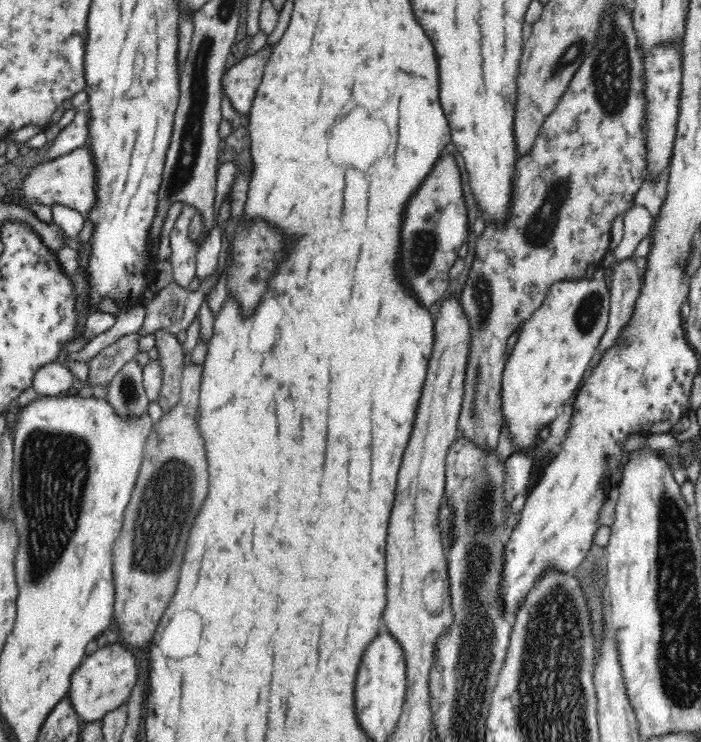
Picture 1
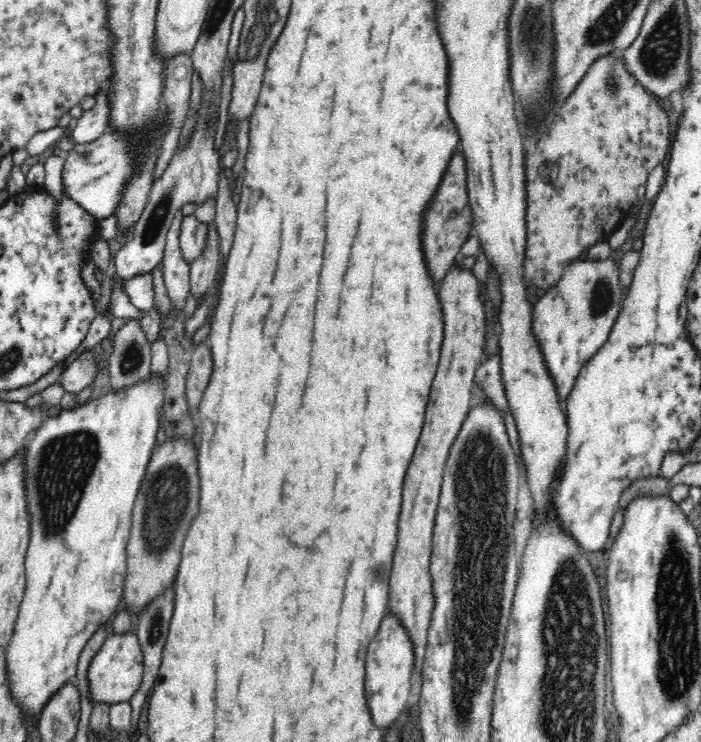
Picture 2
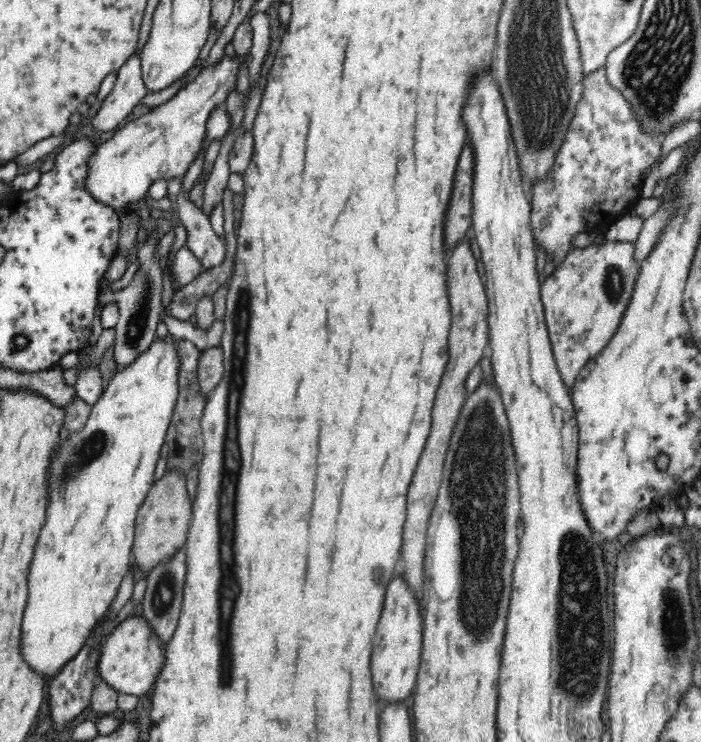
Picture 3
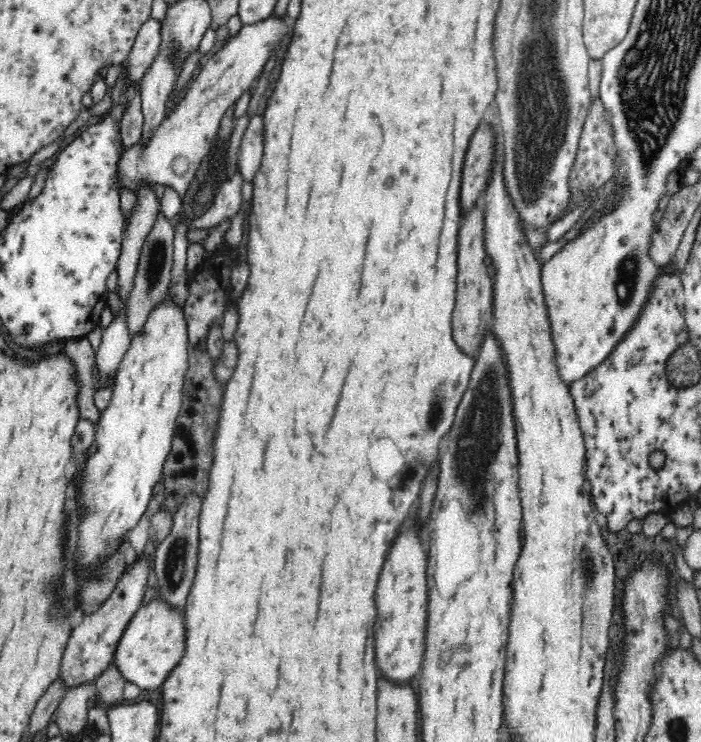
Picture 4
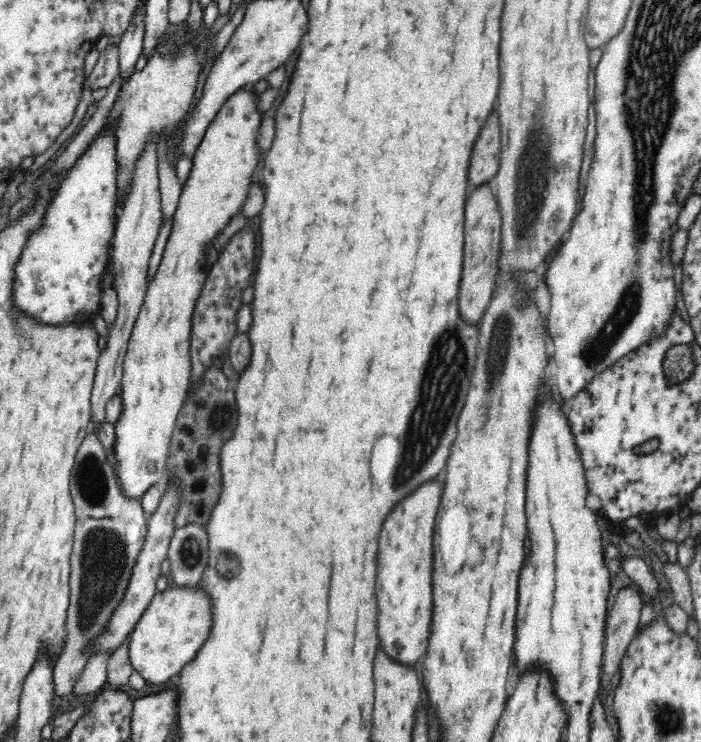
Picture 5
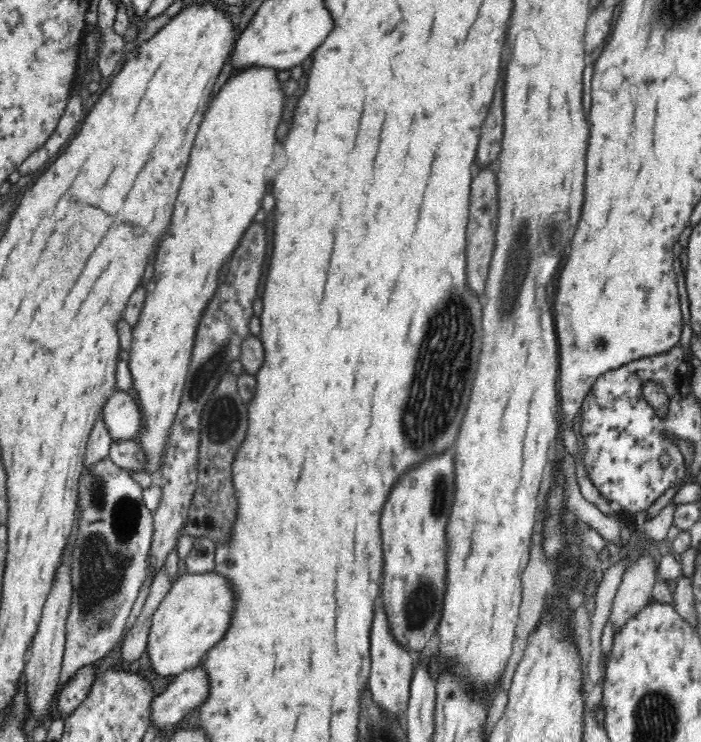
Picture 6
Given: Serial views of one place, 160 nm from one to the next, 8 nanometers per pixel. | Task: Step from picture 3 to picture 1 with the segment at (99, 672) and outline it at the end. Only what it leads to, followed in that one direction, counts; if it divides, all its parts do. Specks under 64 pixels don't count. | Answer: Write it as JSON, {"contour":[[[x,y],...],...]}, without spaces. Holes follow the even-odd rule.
{"contour":[[[121,642],[107,644],[86,656],[82,664],[74,670],[73,675],[70,676],[66,697],[70,699],[82,724],[102,721],[107,712],[127,702],[139,674],[138,662],[134,656],[135,653]]]}

